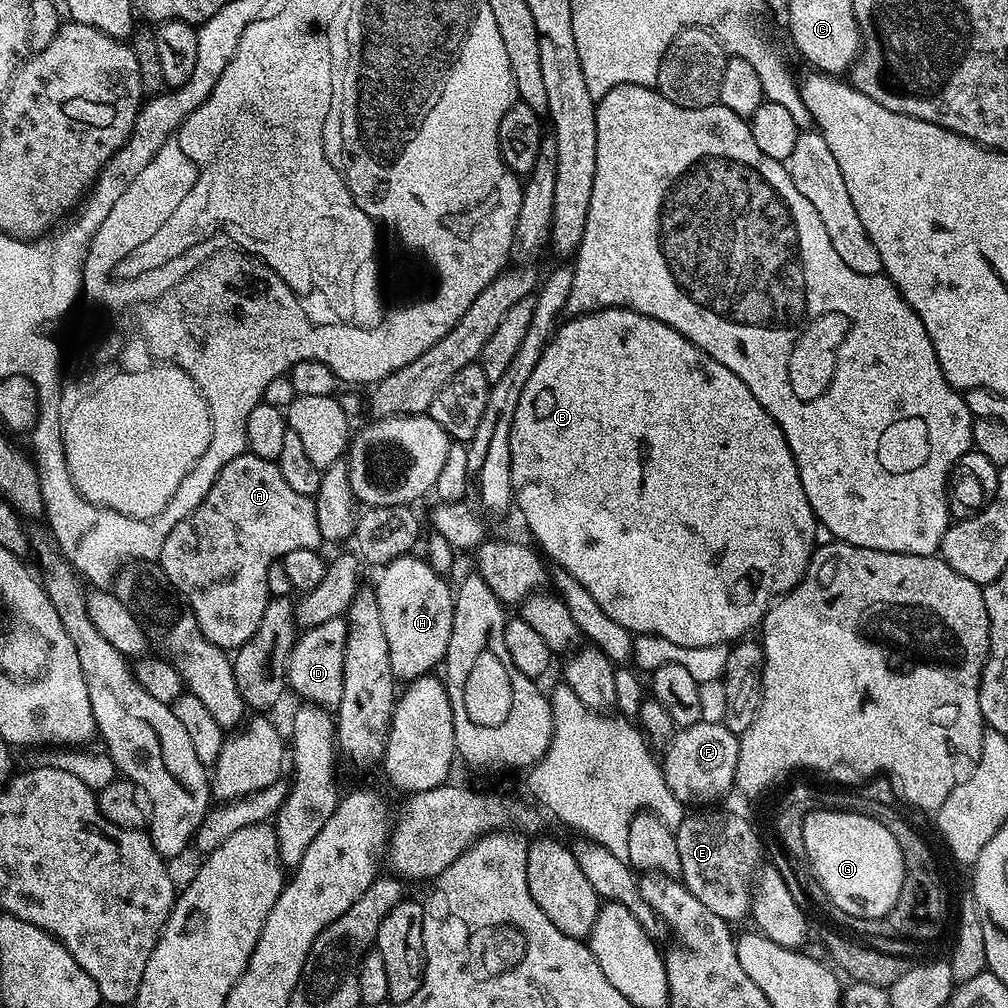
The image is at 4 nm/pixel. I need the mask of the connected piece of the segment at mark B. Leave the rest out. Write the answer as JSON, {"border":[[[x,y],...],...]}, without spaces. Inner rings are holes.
{"border":[[[600,308],[597,312],[585,312],[582,316],[574,316],[565,319],[563,323],[553,332],[551,340],[544,348],[542,358],[538,358],[538,366],[530,374],[526,387],[522,390],[522,398],[518,398],[518,410],[514,410],[514,426],[510,426],[510,478],[512,479],[512,495],[515,507],[520,507],[520,512],[524,515],[524,520],[528,523],[528,528],[532,531],[532,536],[537,540],[539,551],[553,565],[565,568],[586,590],[590,590],[594,602],[614,618],[623,628],[627,628],[633,634],[647,634],[649,636],[661,636],[666,638],[666,642],[674,642],[678,646],[718,646],[725,642],[735,642],[747,637],[752,627],[759,625],[763,621],[764,615],[772,607],[774,601],[789,592],[798,581],[802,580],[808,572],[808,564],[812,560],[812,554],[817,547],[816,528],[818,532],[818,521],[810,502],[806,498],[806,490],[802,490],[802,478],[798,478],[798,466],[794,462],[794,454],[790,454],[790,446],[774,418],[766,414],[762,402],[750,394],[750,386],[738,378],[722,362],[714,362],[710,354],[706,354],[694,342],[690,342],[678,330],[674,330],[668,324],[658,322],[641,312],[635,312],[632,308]]]}

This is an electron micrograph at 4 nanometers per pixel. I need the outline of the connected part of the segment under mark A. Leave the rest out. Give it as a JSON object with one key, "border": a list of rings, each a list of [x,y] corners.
{"border":[[[246,451],[234,458],[234,462],[222,466],[218,478],[214,478],[214,486],[210,486],[210,494],[202,498],[202,506],[170,530],[158,563],[175,591],[188,604],[205,638],[214,646],[235,650],[252,637],[258,610],[263,609],[270,599],[266,586],[269,566],[290,554],[290,550],[319,549],[321,544],[315,499],[293,490],[286,478],[282,478],[277,461],[258,458]]]}

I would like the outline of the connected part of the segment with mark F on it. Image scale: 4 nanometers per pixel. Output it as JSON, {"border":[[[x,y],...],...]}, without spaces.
{"border":[[[700,721],[677,729],[665,745],[664,760],[662,756],[667,788],[686,806],[711,805],[708,803],[722,797],[728,790],[730,792],[735,785],[739,745],[737,733],[724,724]]]}

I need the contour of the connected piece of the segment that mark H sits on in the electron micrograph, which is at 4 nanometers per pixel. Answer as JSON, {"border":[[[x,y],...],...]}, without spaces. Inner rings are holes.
{"border":[[[410,555],[399,556],[398,559],[390,561],[389,564],[383,565],[379,569],[380,577],[374,581],[374,587],[376,590],[376,597],[378,598],[378,611],[382,614],[382,626],[386,633],[386,643],[390,650],[390,670],[392,671],[392,675],[396,677],[397,681],[407,682],[409,680],[417,680],[420,676],[427,676],[429,673],[433,671],[432,668],[436,663],[438,665],[445,659],[447,654],[447,646],[450,644],[450,636],[451,636],[451,624],[454,622],[454,610],[455,610],[455,602],[453,600],[454,597],[454,588],[451,584],[448,585],[443,575],[435,572],[434,569],[428,564],[427,559],[419,560],[416,557],[412,557]]]}

